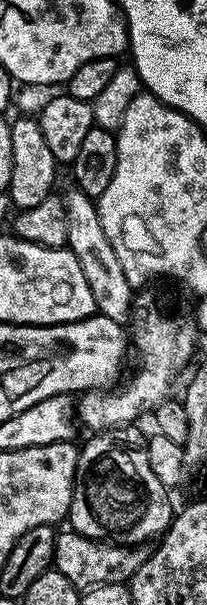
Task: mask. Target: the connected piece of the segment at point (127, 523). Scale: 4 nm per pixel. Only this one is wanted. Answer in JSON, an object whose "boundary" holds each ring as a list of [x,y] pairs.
{"boundary":[[[129,424],[114,430],[101,430],[93,433],[84,447],[79,447],[72,503],[67,516],[71,529],[77,534],[139,547],[148,544],[144,542],[159,539],[172,523],[174,505],[168,499],[169,487],[154,476],[154,468],[150,468],[148,438],[138,427]]]}

